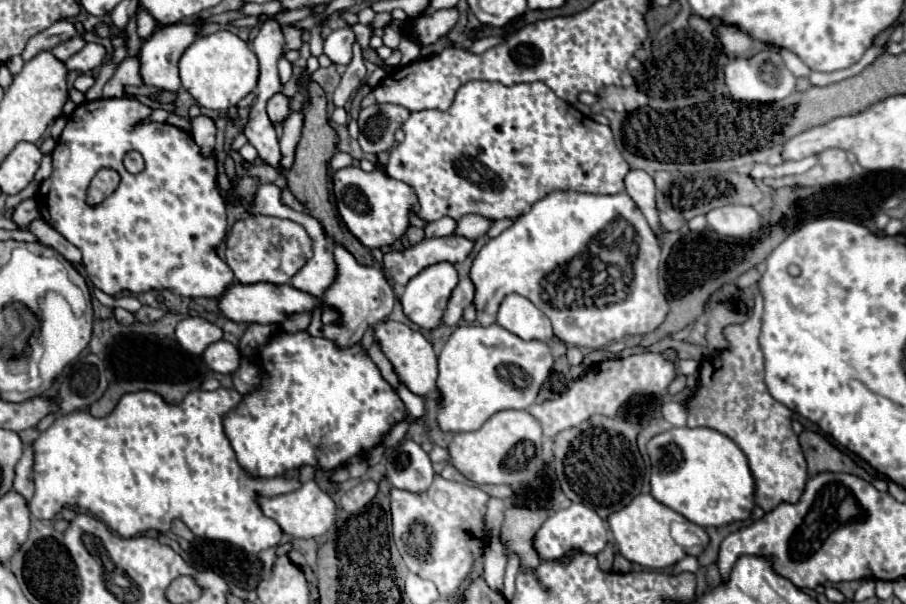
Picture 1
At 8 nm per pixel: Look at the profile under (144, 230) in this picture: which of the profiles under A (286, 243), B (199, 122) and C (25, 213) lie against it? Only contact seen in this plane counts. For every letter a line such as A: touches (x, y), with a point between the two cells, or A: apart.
A: touches (230, 269)
B: touches (199, 148)
C: touches (37, 207)

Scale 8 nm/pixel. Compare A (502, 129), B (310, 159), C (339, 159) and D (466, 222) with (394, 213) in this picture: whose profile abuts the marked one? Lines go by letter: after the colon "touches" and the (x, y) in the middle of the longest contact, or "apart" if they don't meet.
A: touches (406, 184)
B: touches (342, 217)
C: touches (342, 168)
D: apart

